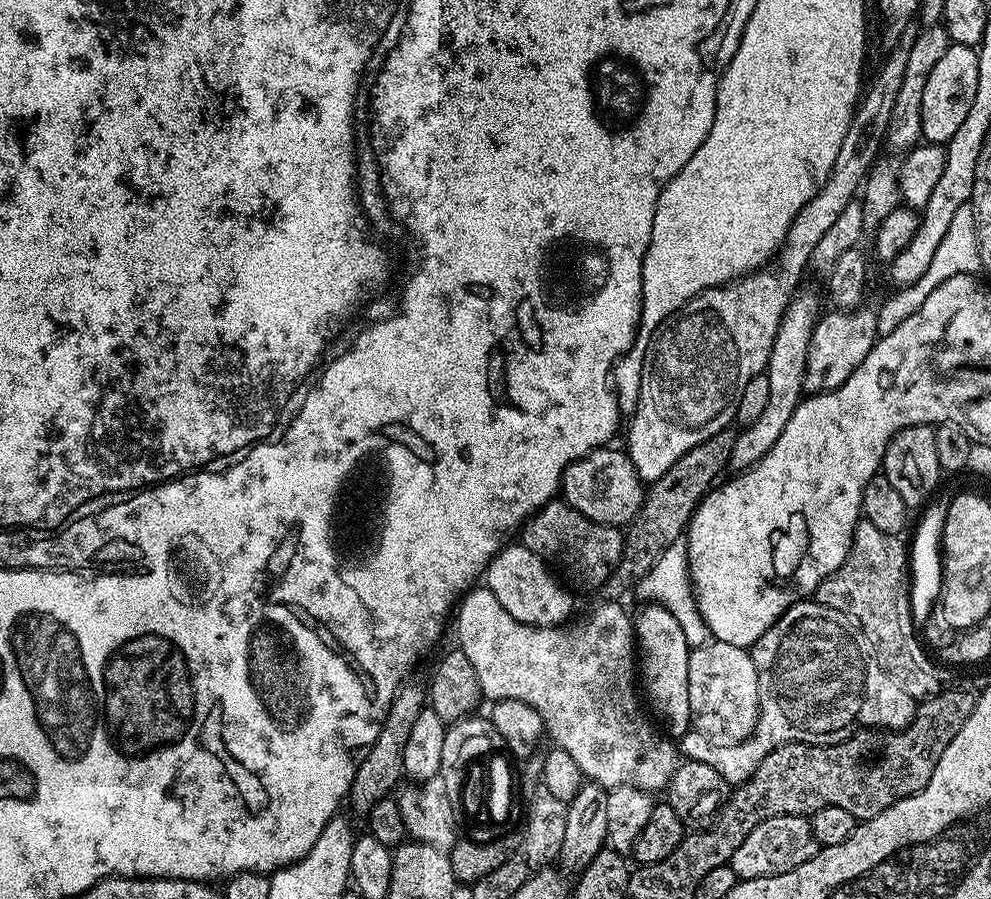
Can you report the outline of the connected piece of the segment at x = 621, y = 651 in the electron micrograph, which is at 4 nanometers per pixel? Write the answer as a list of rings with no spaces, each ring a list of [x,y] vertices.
[[[476,586],[459,601],[458,607],[455,609],[455,612],[457,611],[456,636],[460,639],[458,648],[459,651],[466,654],[466,658],[470,658],[470,666],[474,666],[474,674],[478,674],[481,693],[487,699],[489,696],[489,701],[492,702],[497,700],[517,700],[518,702],[526,702],[526,706],[534,706],[534,710],[538,710],[538,714],[544,723],[547,739],[552,739],[551,743],[555,747],[566,750],[566,754],[570,754],[570,758],[574,758],[574,762],[578,762],[580,771],[584,773],[591,783],[598,784],[605,790],[611,790],[617,787],[618,782],[623,782],[625,785],[632,785],[649,794],[663,793],[672,781],[672,775],[676,773],[676,769],[682,763],[682,753],[679,747],[659,727],[656,729],[648,721],[649,713],[647,711],[644,713],[640,709],[642,696],[638,691],[638,649],[634,635],[633,617],[630,612],[628,616],[627,610],[623,608],[623,603],[600,602],[598,604],[597,608],[581,624],[569,623],[567,626],[557,626],[555,628],[535,628],[534,626],[526,626],[522,622],[518,622],[518,618],[510,618],[510,614],[506,614],[506,609],[502,606],[502,602],[498,602],[498,598],[494,598],[491,590],[486,586]]]

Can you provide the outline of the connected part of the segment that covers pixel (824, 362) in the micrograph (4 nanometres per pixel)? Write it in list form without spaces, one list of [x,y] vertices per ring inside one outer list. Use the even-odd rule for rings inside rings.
[[[868,306],[831,311],[825,311],[817,319],[816,329],[810,338],[804,375],[804,391],[808,394],[829,392],[842,386],[842,382],[846,382],[846,378],[850,378],[850,374],[858,370],[858,366],[866,358],[866,354],[870,354],[878,339],[876,312],[868,309]]]

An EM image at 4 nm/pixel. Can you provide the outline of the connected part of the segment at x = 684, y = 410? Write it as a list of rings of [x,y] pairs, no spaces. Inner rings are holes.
[[[912,21],[903,28],[902,34],[894,42],[892,50],[887,54],[876,79],[869,90],[861,97],[856,112],[853,113],[851,126],[842,147],[835,158],[834,169],[830,178],[795,216],[784,243],[775,257],[774,262],[748,275],[734,280],[718,288],[707,288],[705,292],[683,304],[670,318],[663,320],[655,332],[647,337],[648,348],[643,349],[644,365],[640,368],[640,387],[636,389],[636,408],[630,414],[632,420],[628,424],[628,445],[626,451],[632,465],[638,470],[641,480],[651,482],[662,477],[687,451],[700,443],[706,442],[720,431],[727,429],[735,421],[738,410],[738,398],[742,398],[742,390],[746,390],[746,382],[750,378],[761,375],[768,367],[768,359],[774,346],[774,338],[778,334],[780,319],[784,311],[797,295],[796,287],[804,276],[804,267],[809,267],[814,246],[822,239],[822,234],[830,230],[844,208],[852,202],[867,179],[868,172],[877,161],[877,156],[887,137],[890,118],[895,99],[898,98],[899,87],[902,86],[906,72],[907,59],[910,58],[911,47],[917,41],[921,29],[917,21]]]

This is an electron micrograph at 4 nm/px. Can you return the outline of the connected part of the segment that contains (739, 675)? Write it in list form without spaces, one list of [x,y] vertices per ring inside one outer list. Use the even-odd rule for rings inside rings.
[[[709,639],[707,644],[697,644],[689,651],[688,661],[690,714],[695,731],[728,742],[747,740],[760,717],[760,670],[754,666],[751,651]]]

